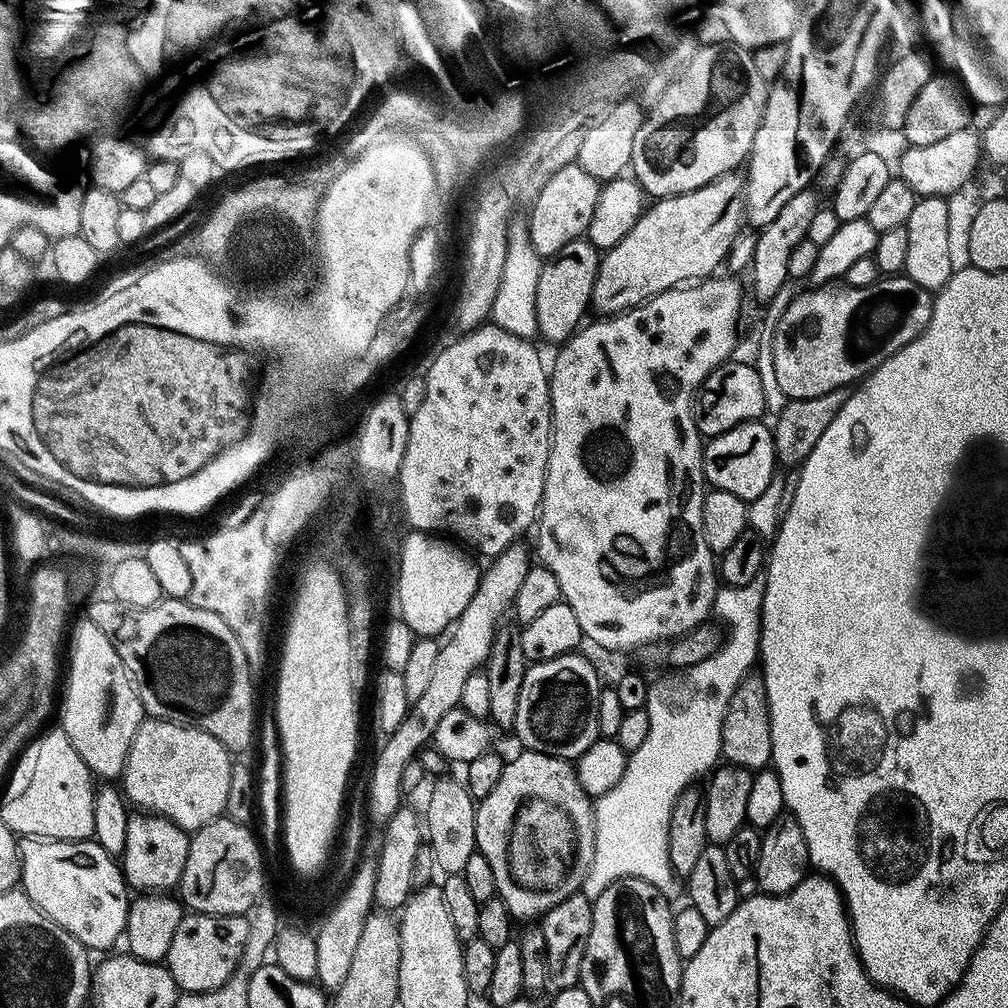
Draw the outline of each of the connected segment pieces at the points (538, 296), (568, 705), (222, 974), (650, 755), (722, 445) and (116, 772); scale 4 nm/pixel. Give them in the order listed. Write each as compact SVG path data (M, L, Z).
M587 238L566 242L556 256L549 256L540 265L538 286L534 294L536 331L539 339L559 346L565 344L581 327L592 300L594 278L600 269L601 253Z
M579 651L567 652L558 658L529 663L518 694L514 729L527 751L575 762L595 740L601 739L598 708L602 684L595 666L580 655Z
M201 912L185 914L174 930L166 957L168 973L181 993L209 992L222 986L234 974L246 946L250 920L242 916L211 916Z
M757 578L754 582L746 582L746 586L738 586L737 588L729 588L727 586L721 587L716 593L716 602L714 605L715 615L720 615L722 619L728 620L728 636L726 632L726 642L721 643L720 649L714 654L710 654L708 658L702 662L692 665L691 668L683 669L679 674L672 674L669 680L664 680L660 685L649 687L648 689L648 708L650 709L651 724L649 726L649 733L646 734L646 740L638 749L630 752L628 758L628 765L622 774L622 778L618 782L618 786L614 786L610 790L606 790L606 794L595 797L594 811L596 813L596 845L594 846L594 858L590 862L590 870L584 879L584 887L582 889L585 896L589 900L595 902L602 894L602 890L606 890L615 880L621 880L627 876L634 878L642 878L646 882L658 889L666 898L673 898L672 896L681 895L682 884L678 879L675 870L670 866L670 854L668 853L668 827L670 826L670 810L674 810L674 802L682 794L684 788L689 787L700 775L711 773L717 767L718 761L721 759L720 739L722 738L722 724L723 718L726 714L727 704L730 702L731 696L734 694L737 687L749 675L752 664L757 663L758 653L760 650L760 611L762 610L762 602L764 601L764 581Z
M760 420L739 424L734 430L726 430L726 434L711 437L703 449L705 481L712 488L738 494L745 502L758 498L778 472L773 429Z
M81 618L75 624L76 621L71 625L70 639L66 644L69 664L68 685L64 688L64 713L61 714L59 723L70 738L74 750L78 750L82 762L86 762L93 777L100 779L101 776L101 781L116 782L124 775L128 751L138 730L144 725L146 713L136 693L136 687L132 685L122 658L118 658L118 650L114 650L110 638L106 638L106 634L102 634L102 630L98 630L98 626L94 626L92 620Z

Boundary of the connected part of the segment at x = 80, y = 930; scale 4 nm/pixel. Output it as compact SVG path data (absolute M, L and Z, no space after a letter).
M25 836L19 841L20 878L22 891L37 904L51 920L66 929L89 950L106 950L123 937L128 923L130 890L124 880L123 869L115 857L106 854L95 839L46 840L39 836Z

